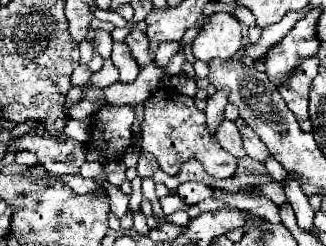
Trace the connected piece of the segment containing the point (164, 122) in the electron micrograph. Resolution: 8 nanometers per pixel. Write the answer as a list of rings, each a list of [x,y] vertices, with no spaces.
[[[158,88],[144,102],[144,120],[140,124],[140,130],[141,149],[154,154],[160,168],[170,176],[176,176],[180,164],[190,156],[198,158],[210,176],[230,178],[236,172],[238,160],[218,144],[214,134],[208,132],[204,112],[196,108],[190,96],[184,96],[174,88]]]

